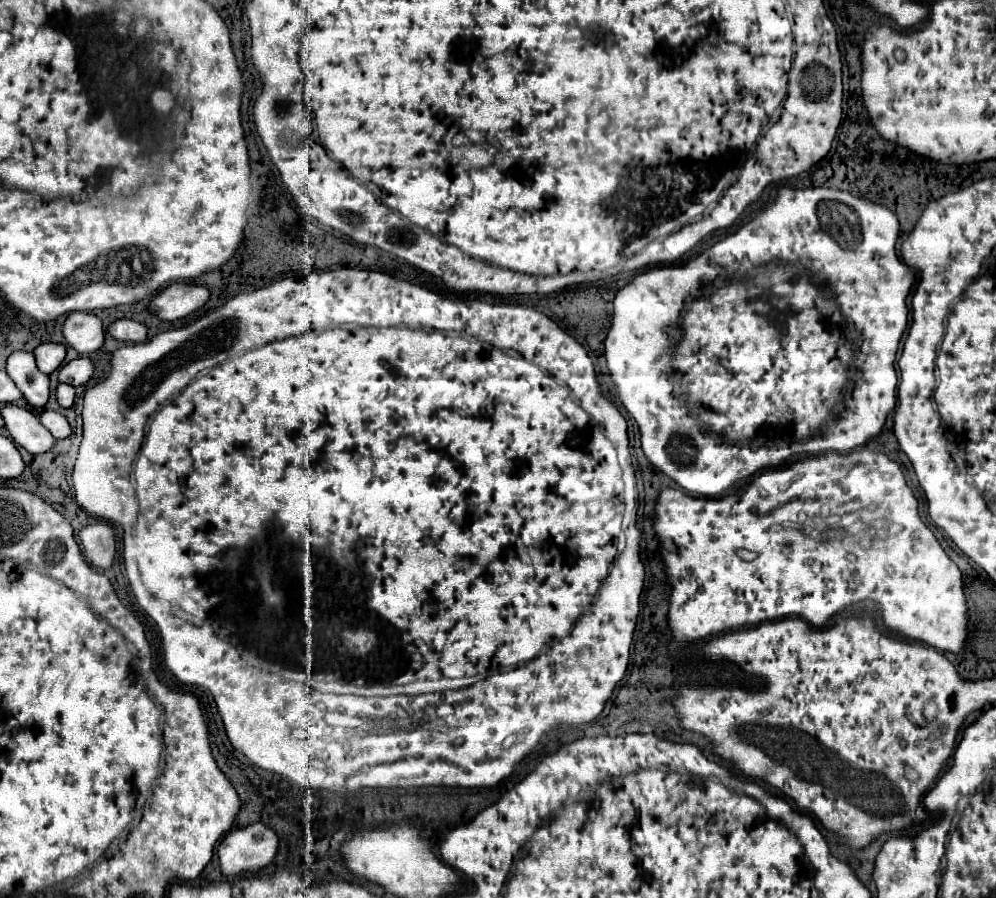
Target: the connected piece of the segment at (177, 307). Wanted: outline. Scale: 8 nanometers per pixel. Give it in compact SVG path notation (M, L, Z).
M172 283L170 287L160 291L152 299L150 309L162 321L176 321L176 319L182 319L182 317L198 311L208 299L210 299L210 291L202 285Z

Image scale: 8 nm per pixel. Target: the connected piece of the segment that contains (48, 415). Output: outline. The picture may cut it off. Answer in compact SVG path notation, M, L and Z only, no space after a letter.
M44 411L44 413L40 415L40 421L42 421L42 425L44 425L56 439L66 439L66 437L70 437L70 433L72 433L66 417L60 415L60 413L56 413L56 411Z

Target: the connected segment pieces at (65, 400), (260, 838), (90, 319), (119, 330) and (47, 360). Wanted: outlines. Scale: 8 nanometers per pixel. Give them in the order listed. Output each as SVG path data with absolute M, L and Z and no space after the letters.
M58 385L58 391L56 391L56 399L58 399L58 403L62 405L62 407L72 407L72 403L74 403L74 393L76 393L76 389L72 387L72 385Z
M264 823L232 829L218 847L220 871L228 879L258 873L268 867L278 853L278 837Z
M70 313L64 321L64 337L78 353L88 355L102 347L104 327L94 313Z
M118 319L108 327L108 333L118 341L132 341L140 343L148 337L148 327L134 319Z
M42 343L34 349L36 355L36 365L42 373L50 375L60 367L60 363L66 357L66 347L62 343Z

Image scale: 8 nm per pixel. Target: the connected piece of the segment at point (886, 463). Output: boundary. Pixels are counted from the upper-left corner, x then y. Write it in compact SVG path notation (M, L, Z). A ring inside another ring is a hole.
M870 449L852 451L848 455L844 453L826 453L820 457L816 455L798 461L786 469L766 471L758 475L748 485L748 489L734 491L722 499L690 497L680 489L664 489L656 503L654 531L660 539L670 539L672 545L672 549L662 547L662 561L666 565L668 583L672 587L668 623L674 641L670 647L680 649L690 641L714 637L714 633L722 633L742 625L774 621L786 615L800 615L814 627L822 628L828 624L828 619L834 613L858 601L870 599L882 611L886 629L898 633L900 637L922 641L942 651L960 653L968 637L966 631L968 607L962 589L962 573L940 547L932 529L921 518L920 504L922 505L906 485L900 467L884 453ZM798 499L832 501L834 517L828 517L828 523L842 525L862 521L868 527L882 525L882 529L888 531L888 537L876 539L870 549L864 549L860 547L858 541L832 539L830 543L828 539L828 543L822 543L822 539L812 535L810 529L808 533L784 531L784 527L776 527L772 519L768 521L774 509Z

